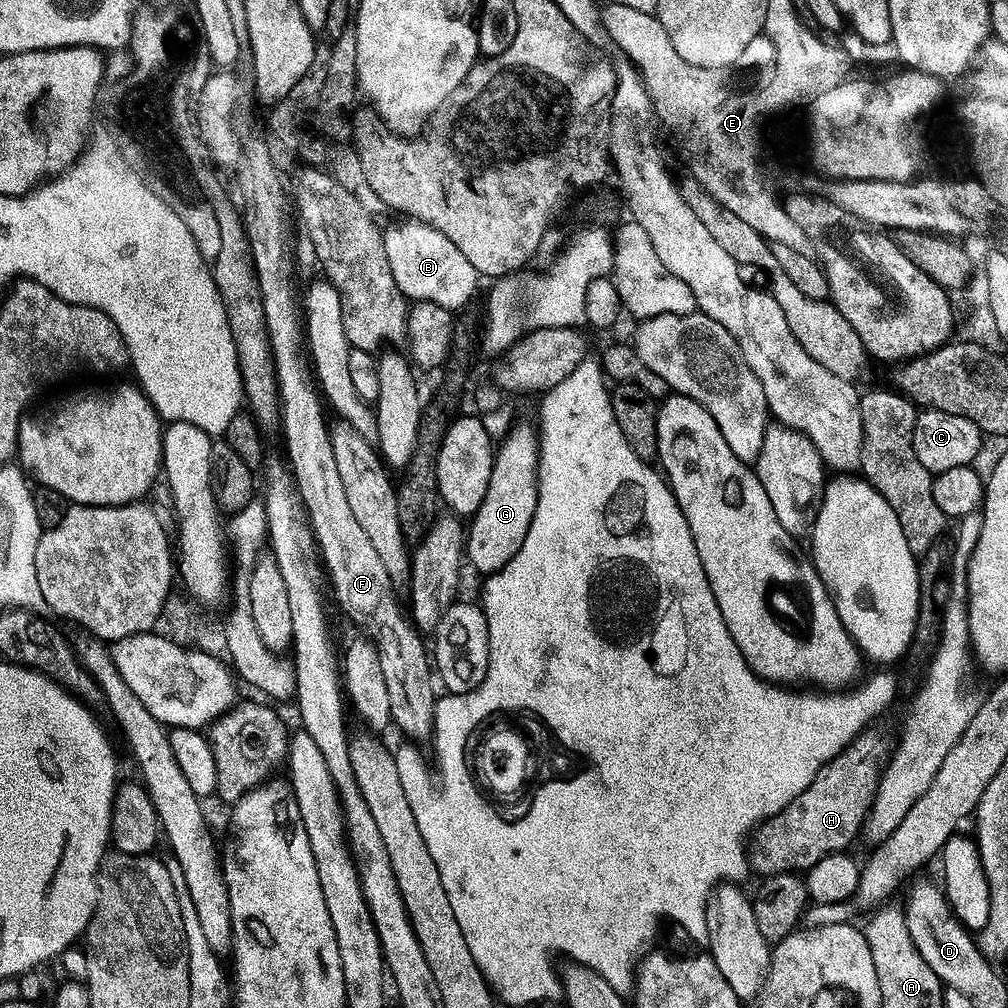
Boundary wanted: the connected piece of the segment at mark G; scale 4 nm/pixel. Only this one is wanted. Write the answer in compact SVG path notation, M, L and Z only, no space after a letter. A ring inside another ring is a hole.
M513 427L495 449L493 472L486 488L485 497L477 512L470 517L466 528L466 560L483 574L501 572L518 554L522 542L526 542L526 530L534 518L538 502L538 465L540 445L535 431Z

